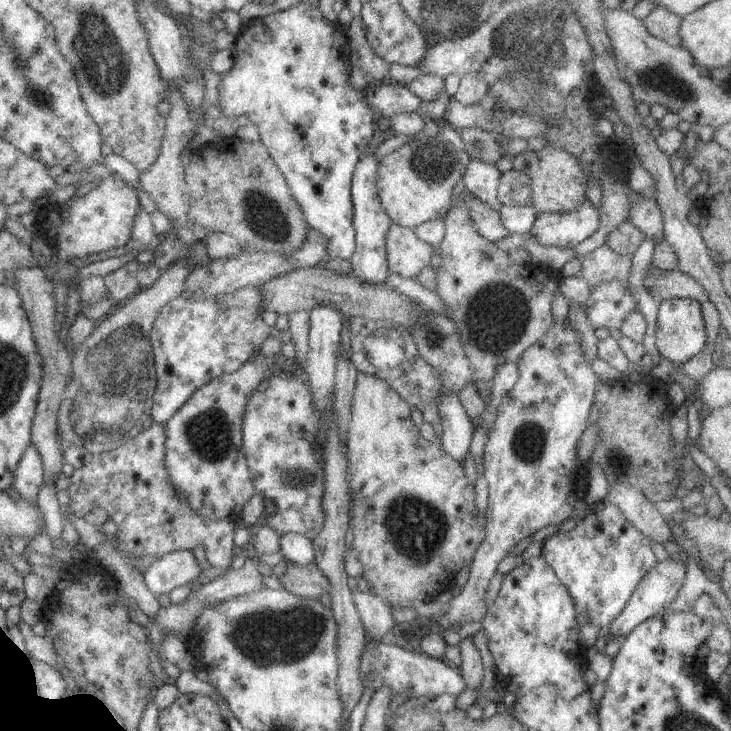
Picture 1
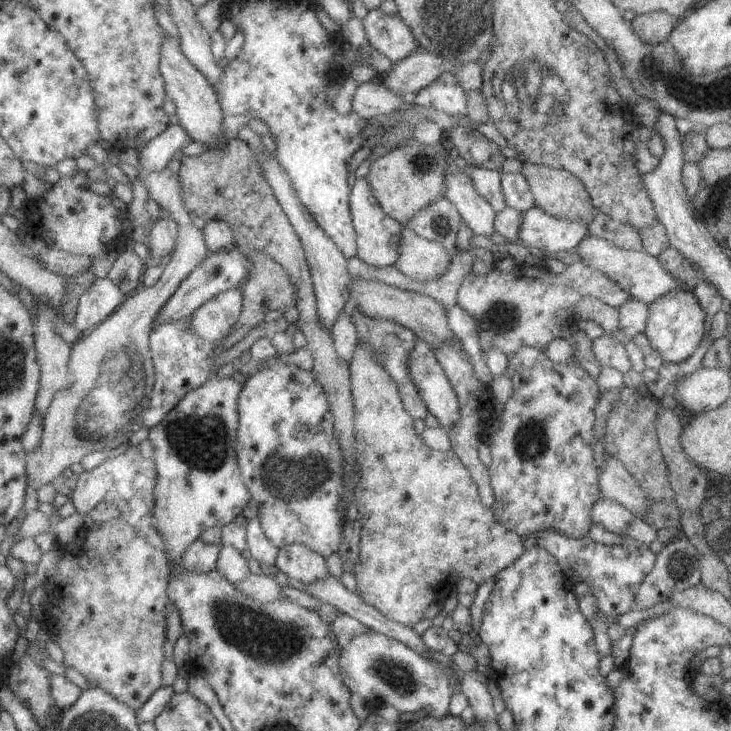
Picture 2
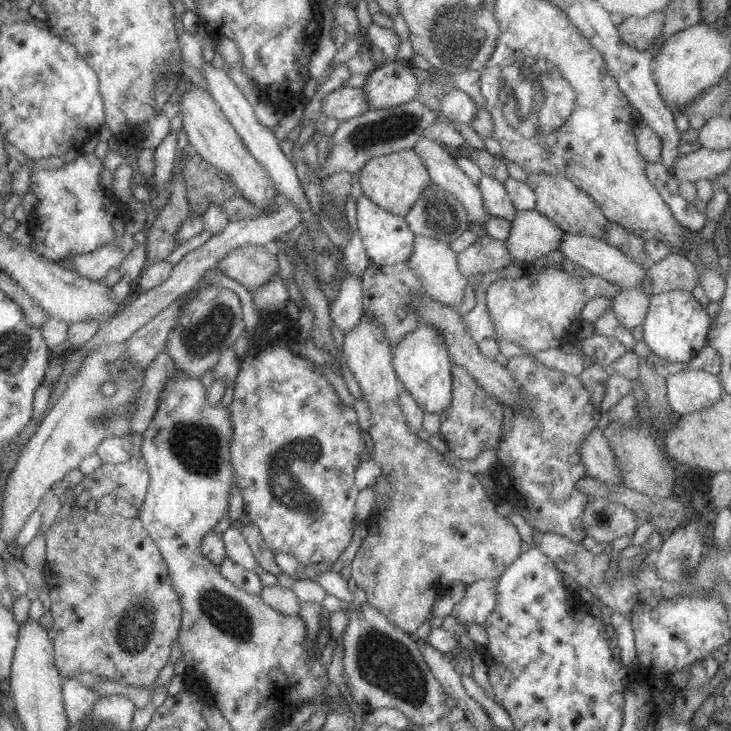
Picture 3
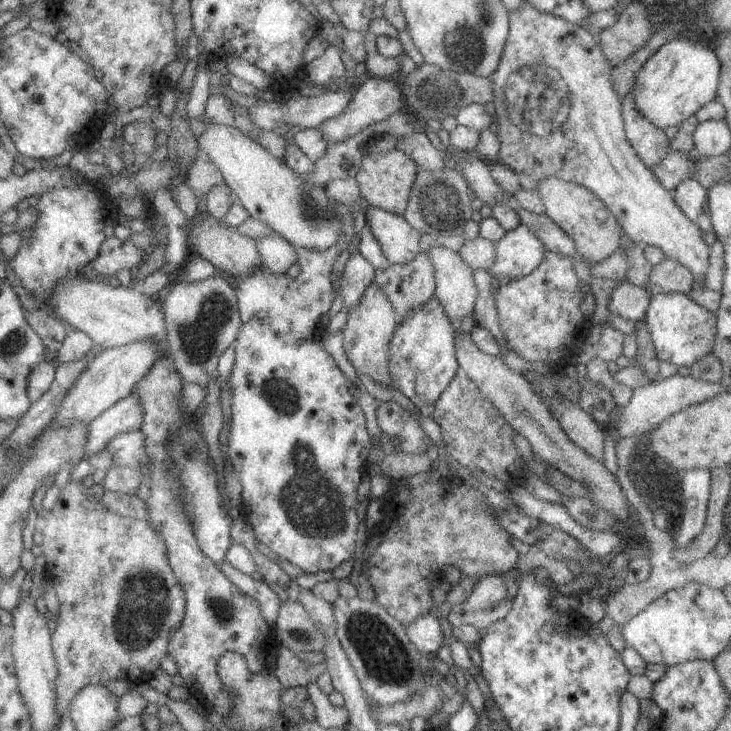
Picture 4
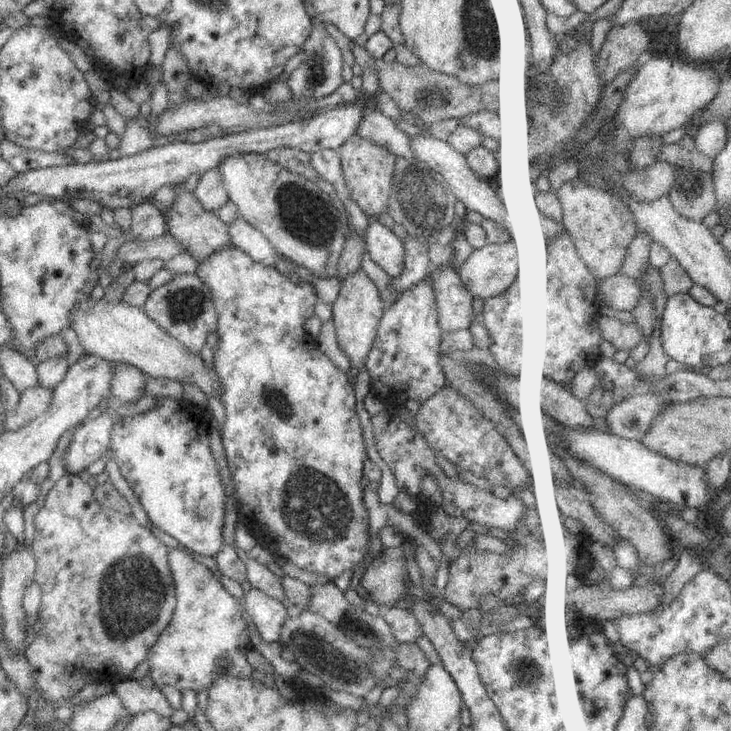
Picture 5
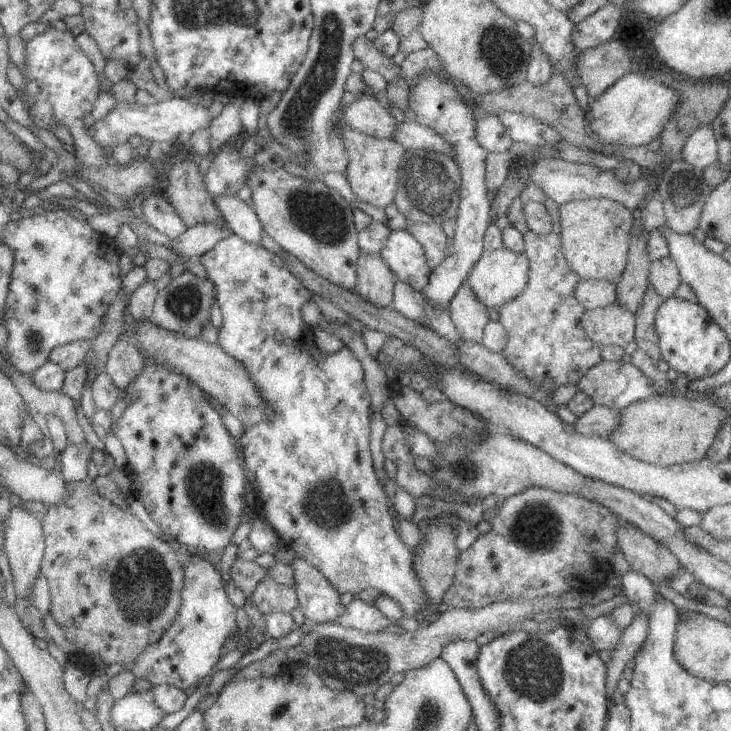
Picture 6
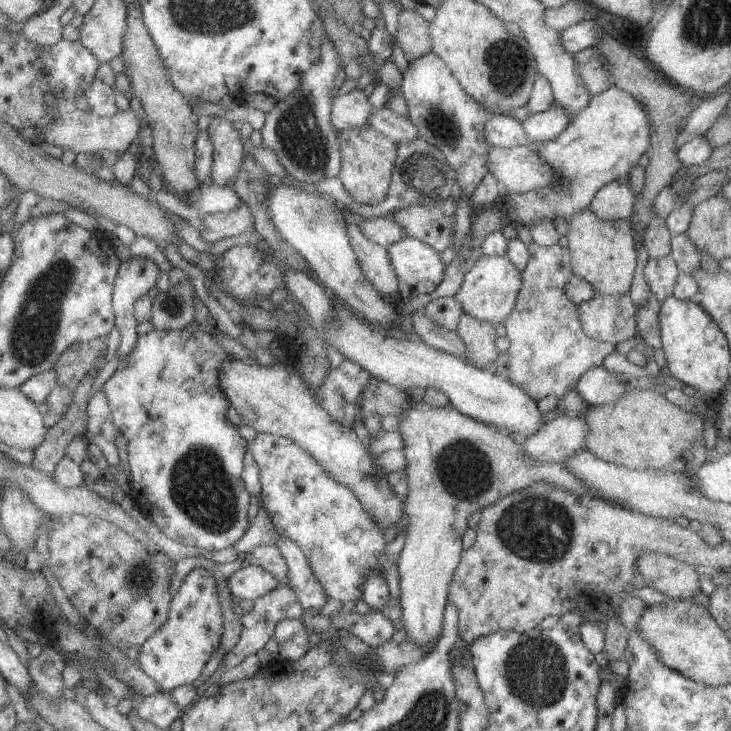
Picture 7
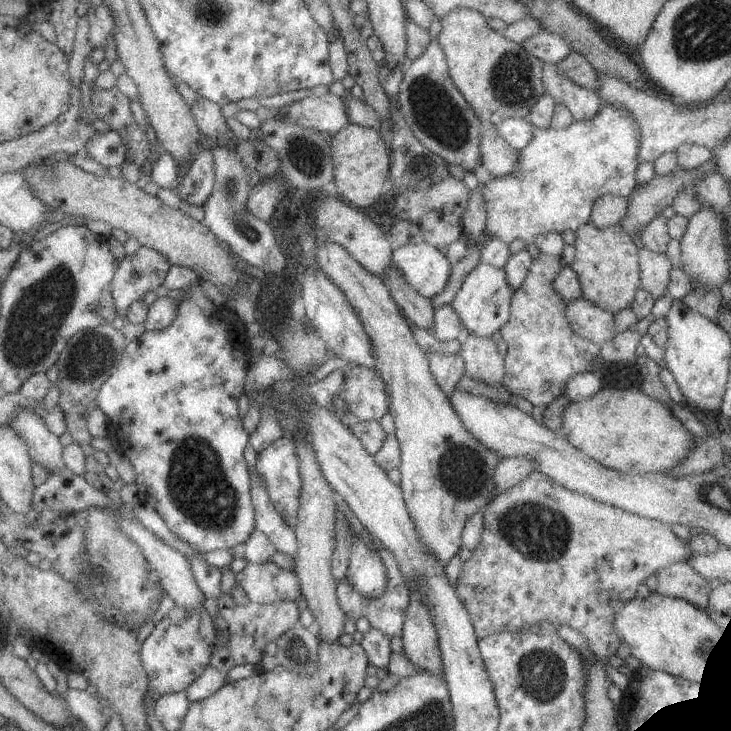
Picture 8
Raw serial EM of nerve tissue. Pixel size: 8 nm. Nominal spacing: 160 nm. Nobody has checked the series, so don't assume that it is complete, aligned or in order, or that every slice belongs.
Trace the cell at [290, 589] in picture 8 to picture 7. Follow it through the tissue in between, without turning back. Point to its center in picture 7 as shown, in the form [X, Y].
[250, 582]

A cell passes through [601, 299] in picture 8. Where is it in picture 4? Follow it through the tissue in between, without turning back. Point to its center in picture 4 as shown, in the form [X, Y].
[573, 209]

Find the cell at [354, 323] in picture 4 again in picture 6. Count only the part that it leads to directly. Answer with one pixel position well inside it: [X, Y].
[375, 280]

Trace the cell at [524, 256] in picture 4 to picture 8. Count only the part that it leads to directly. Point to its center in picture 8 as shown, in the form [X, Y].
[483, 303]

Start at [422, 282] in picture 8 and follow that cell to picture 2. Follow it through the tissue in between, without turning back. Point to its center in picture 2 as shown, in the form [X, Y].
[377, 237]

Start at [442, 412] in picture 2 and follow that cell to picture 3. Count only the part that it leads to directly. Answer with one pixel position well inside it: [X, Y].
[420, 360]

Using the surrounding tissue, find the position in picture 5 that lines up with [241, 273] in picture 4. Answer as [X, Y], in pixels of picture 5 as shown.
[230, 275]

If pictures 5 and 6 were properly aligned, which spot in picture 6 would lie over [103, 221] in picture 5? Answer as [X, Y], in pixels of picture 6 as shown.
[115, 219]

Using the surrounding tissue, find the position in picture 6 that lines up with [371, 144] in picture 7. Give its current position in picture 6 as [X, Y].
[371, 144]

